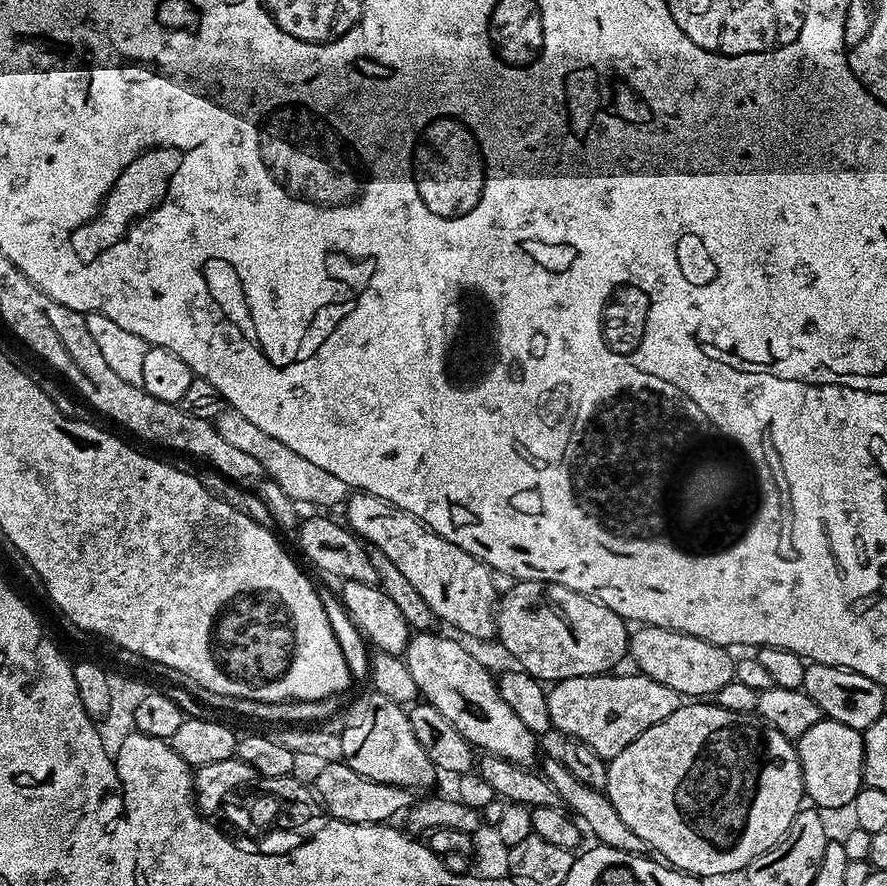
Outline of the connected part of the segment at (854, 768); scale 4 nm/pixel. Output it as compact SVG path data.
M821 718L795 745L802 766L804 795L817 809L845 806L860 793L864 783L864 738L858 730Z

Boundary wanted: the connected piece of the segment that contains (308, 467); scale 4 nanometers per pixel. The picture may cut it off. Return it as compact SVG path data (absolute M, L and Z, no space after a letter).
M225 406L222 414L216 416L214 423L218 434L222 434L222 438L228 444L250 454L262 466L264 476L278 486L282 486L284 493L295 500L297 505L317 504L320 507L317 509L332 510L328 508L334 507L335 504L343 505L347 501L350 489L346 482L342 482L342 478L322 470L322 466L314 466L314 462L302 458L302 454L294 454L294 450L290 450L290 446L278 442L278 438L274 438L270 434L262 434L262 429L254 426L254 422L250 422L250 418L238 414L238 410Z

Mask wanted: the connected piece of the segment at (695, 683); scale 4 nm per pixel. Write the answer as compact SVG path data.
M640 626L628 638L628 656L636 663L635 671L641 676L650 677L654 682L662 682L662 686L670 686L670 690L677 692L681 698L715 697L716 692L722 690L722 686L726 686L726 682L736 675L736 660L728 652L731 651L723 644L711 644L697 636L669 628Z

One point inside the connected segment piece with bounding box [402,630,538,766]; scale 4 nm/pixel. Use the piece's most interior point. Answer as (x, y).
(461, 689)

